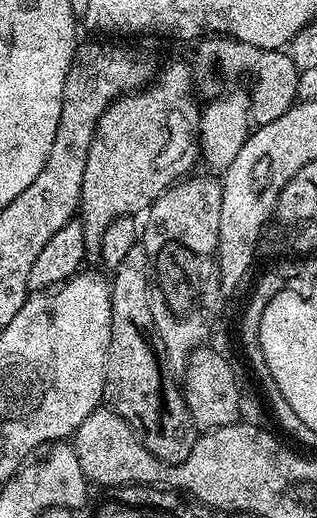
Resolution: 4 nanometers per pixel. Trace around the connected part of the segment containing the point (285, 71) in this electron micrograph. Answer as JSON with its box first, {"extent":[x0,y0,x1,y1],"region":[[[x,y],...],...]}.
{"extent":[194,37,301,124],"region":[[[204,37],[195,44],[195,47],[194,67],[197,72],[221,71],[232,79],[238,78],[239,75],[249,75],[252,78],[250,115],[257,124],[278,121],[278,117],[282,117],[282,113],[289,111],[293,103],[297,102],[301,68],[296,66],[287,50],[258,49],[254,45],[246,45],[231,37]]]}

